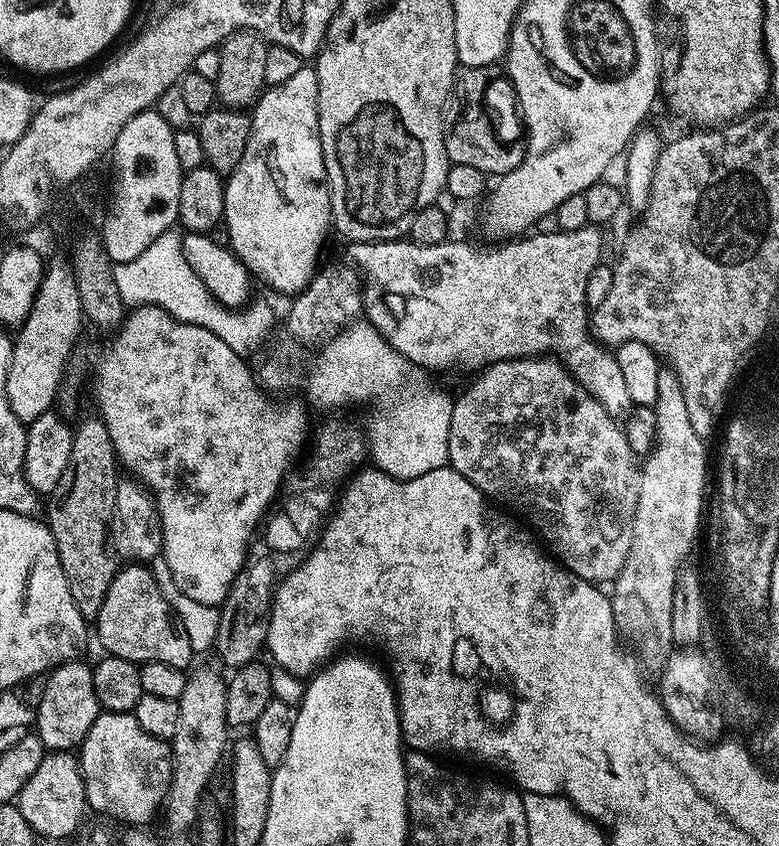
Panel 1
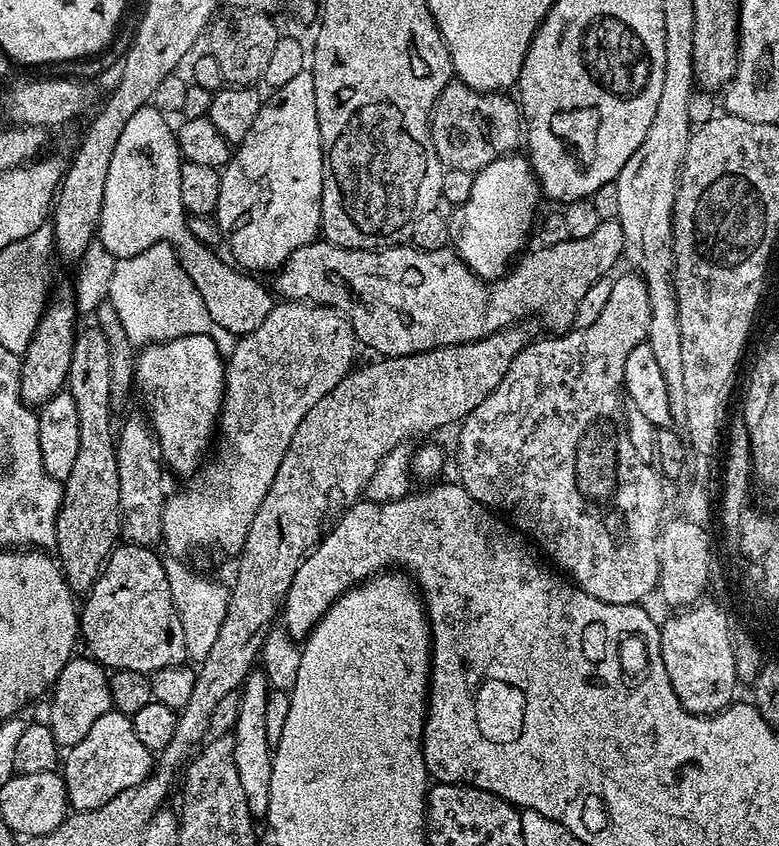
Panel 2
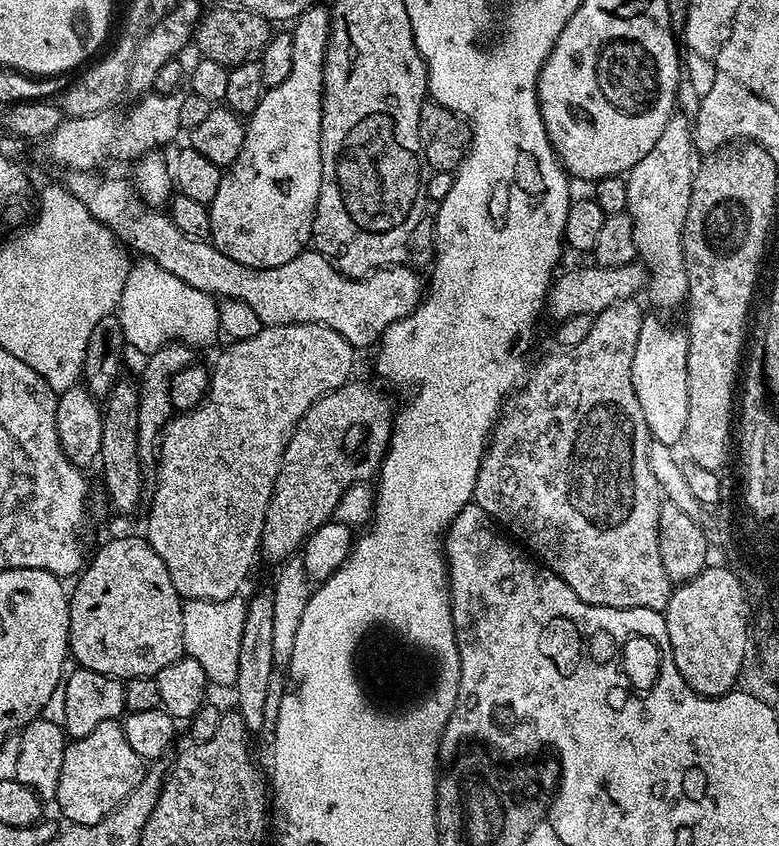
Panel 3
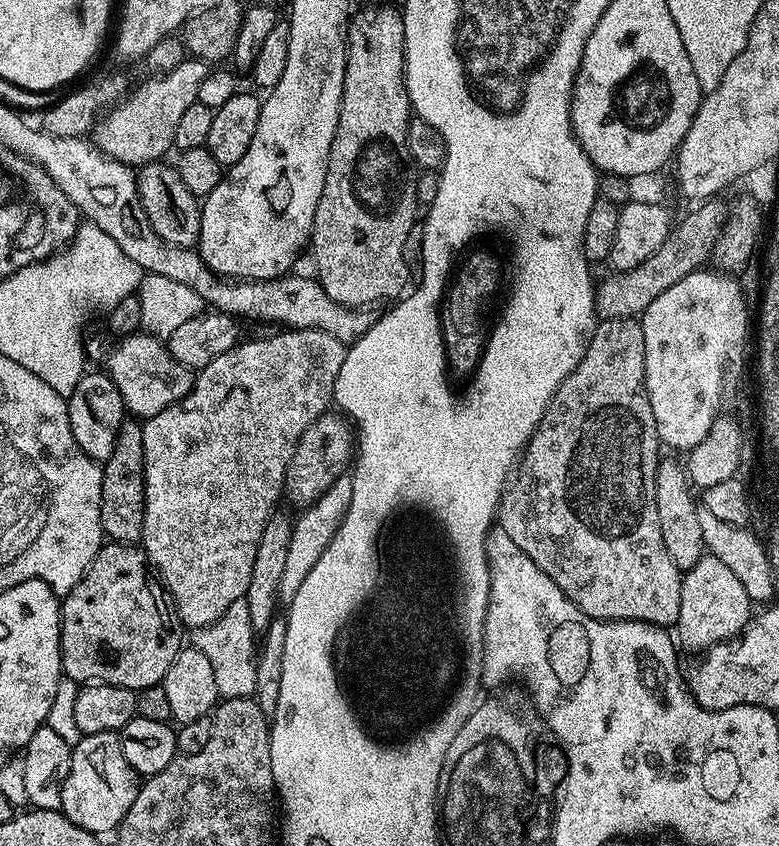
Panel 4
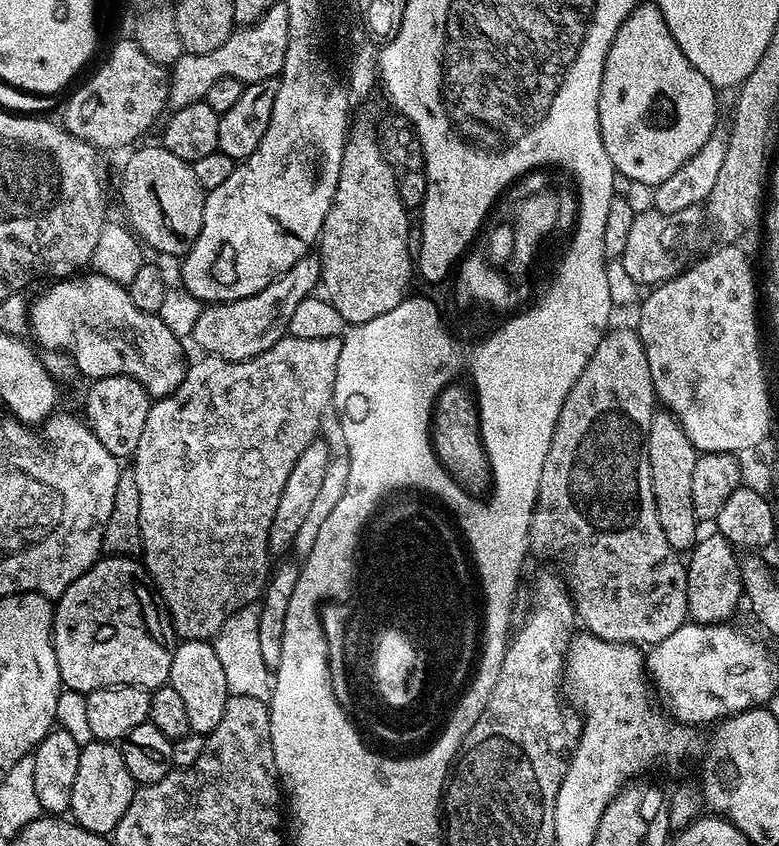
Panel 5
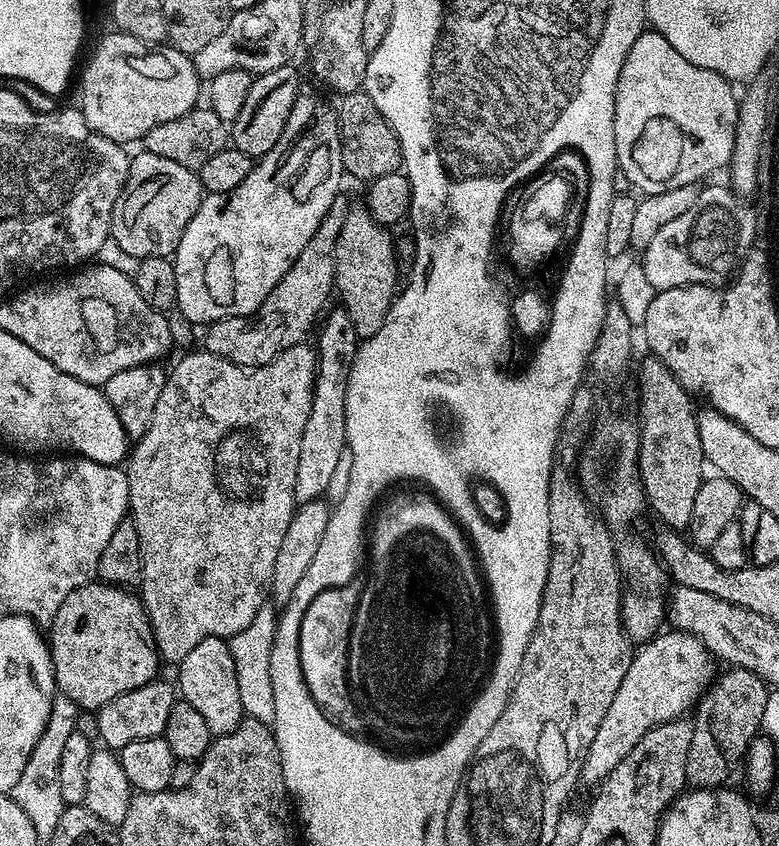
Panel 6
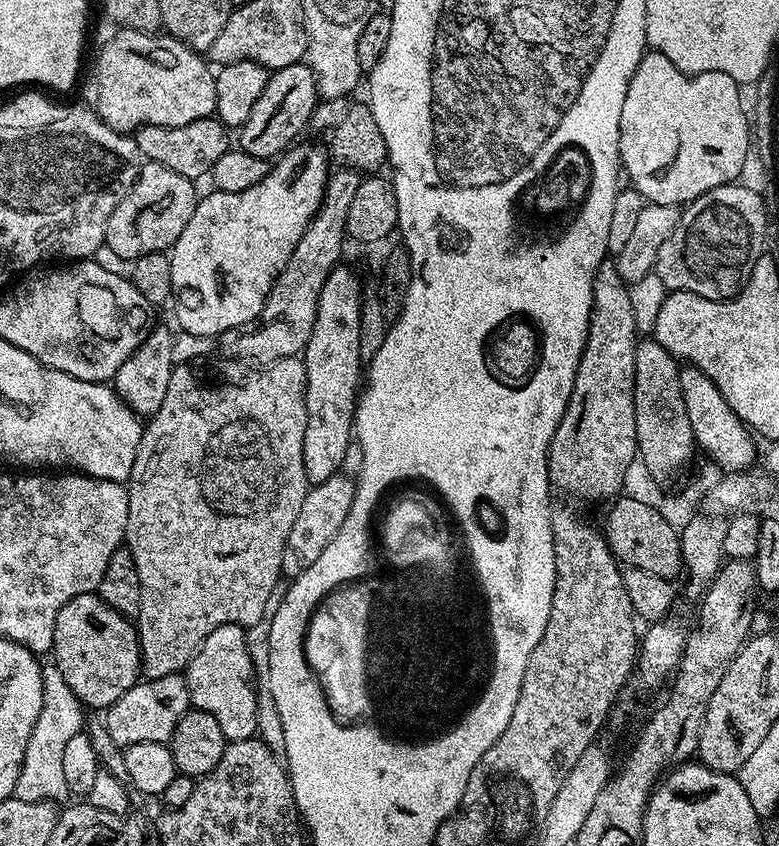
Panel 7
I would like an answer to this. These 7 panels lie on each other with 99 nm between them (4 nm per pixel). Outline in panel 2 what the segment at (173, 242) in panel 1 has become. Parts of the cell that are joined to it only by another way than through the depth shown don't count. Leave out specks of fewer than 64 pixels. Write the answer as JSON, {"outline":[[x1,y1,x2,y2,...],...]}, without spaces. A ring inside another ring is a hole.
{"outline":[[171,244,152,245,142,254,116,260,107,299,118,310,118,318,122,318,122,330,126,330,126,338,130,338,134,346,167,342,183,336,209,336,225,358,231,356,236,348,238,338,210,318,201,295,179,264]]}

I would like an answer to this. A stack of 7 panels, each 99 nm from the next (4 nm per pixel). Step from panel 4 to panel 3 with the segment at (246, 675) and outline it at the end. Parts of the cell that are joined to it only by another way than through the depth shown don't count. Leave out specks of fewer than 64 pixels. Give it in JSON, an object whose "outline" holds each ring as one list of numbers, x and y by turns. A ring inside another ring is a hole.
{"outline":[[237,594,231,596,228,600,189,600,184,604,182,610,182,642,184,643,184,655,194,658,194,662,198,662,198,666,202,666,202,670,206,670,206,678,209,685,216,686,221,684,222,687,231,689,238,678,238,646,242,646,242,622,246,622,246,600,243,595]]}

